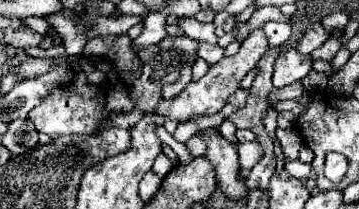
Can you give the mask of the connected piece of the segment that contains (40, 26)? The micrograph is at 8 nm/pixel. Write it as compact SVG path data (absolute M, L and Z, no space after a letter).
M30 16L24 19L25 26L44 35L47 31L48 23L43 18L37 18L36 16Z

